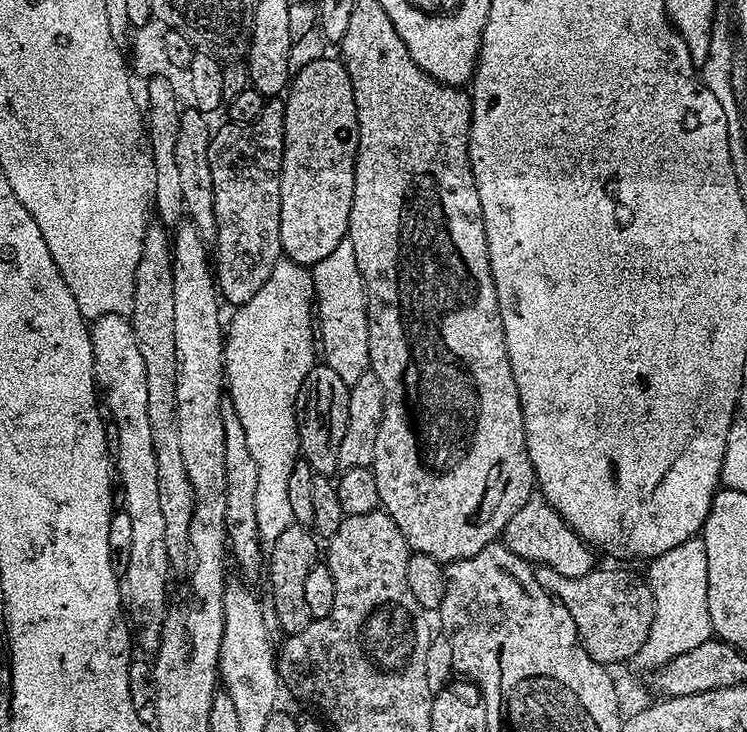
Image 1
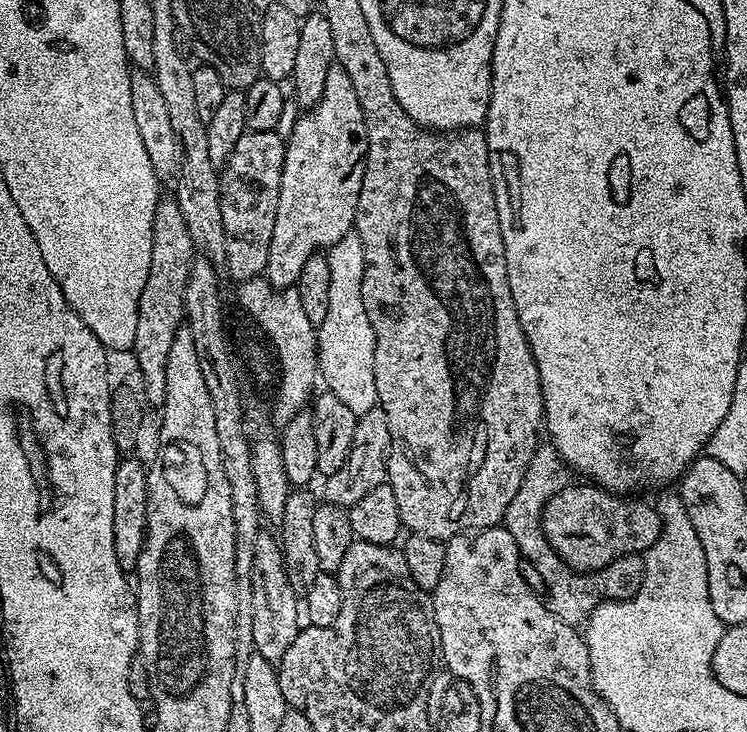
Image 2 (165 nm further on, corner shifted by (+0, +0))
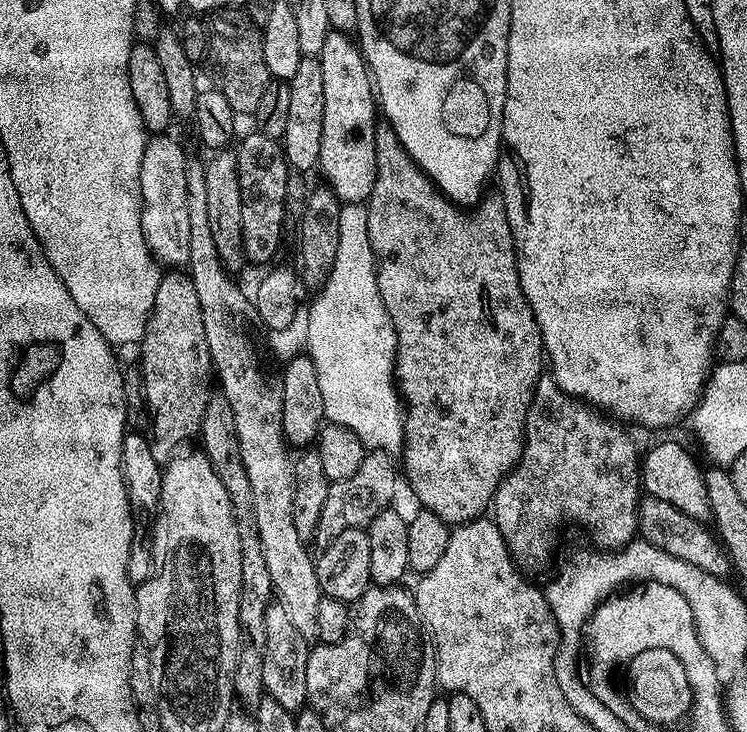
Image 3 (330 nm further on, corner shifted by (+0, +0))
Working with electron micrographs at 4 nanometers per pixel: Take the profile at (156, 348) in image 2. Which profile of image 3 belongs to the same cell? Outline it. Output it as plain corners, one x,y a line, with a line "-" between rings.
168,270
158,282
158,294
154,294
154,306
148,316
144,338
138,345
140,351
139,375
144,381
144,397
150,417
150,439
154,458
167,461
181,447
183,440
195,437
206,410
206,402
214,388
214,373
210,350
206,346
206,326
202,326
202,306
198,306
198,293
187,271

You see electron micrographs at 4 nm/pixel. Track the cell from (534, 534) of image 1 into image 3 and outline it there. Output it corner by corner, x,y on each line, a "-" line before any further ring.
649,495
639,501
638,532
647,544
658,546
658,550
666,550
666,554
674,554
674,558
682,558
710,574
727,577
727,572
730,572
728,553
717,533
708,527
705,521
690,518
690,514
682,514
682,510
678,510
678,506
670,506
670,502
662,502

